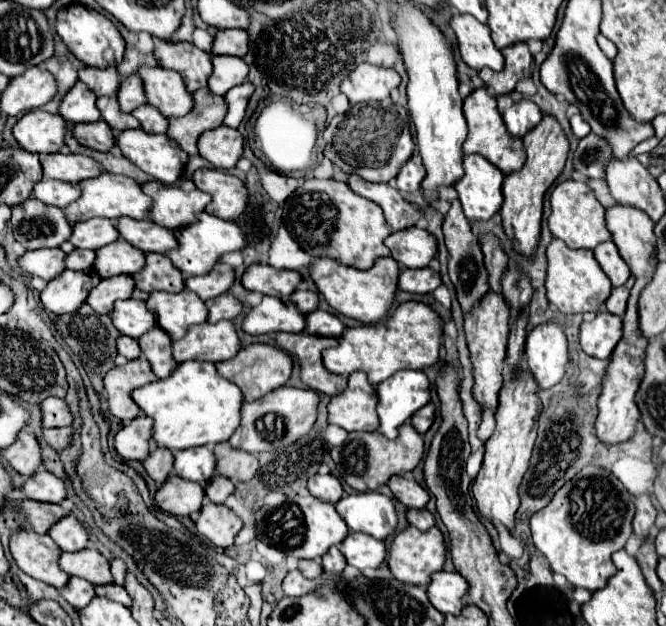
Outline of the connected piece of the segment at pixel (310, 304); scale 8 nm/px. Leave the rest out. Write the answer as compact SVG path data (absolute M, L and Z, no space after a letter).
M297 289L291 297L289 297L289 301L301 311L301 313L311 313L313 309L317 309L317 293L313 293L313 291L301 291L301 289Z

